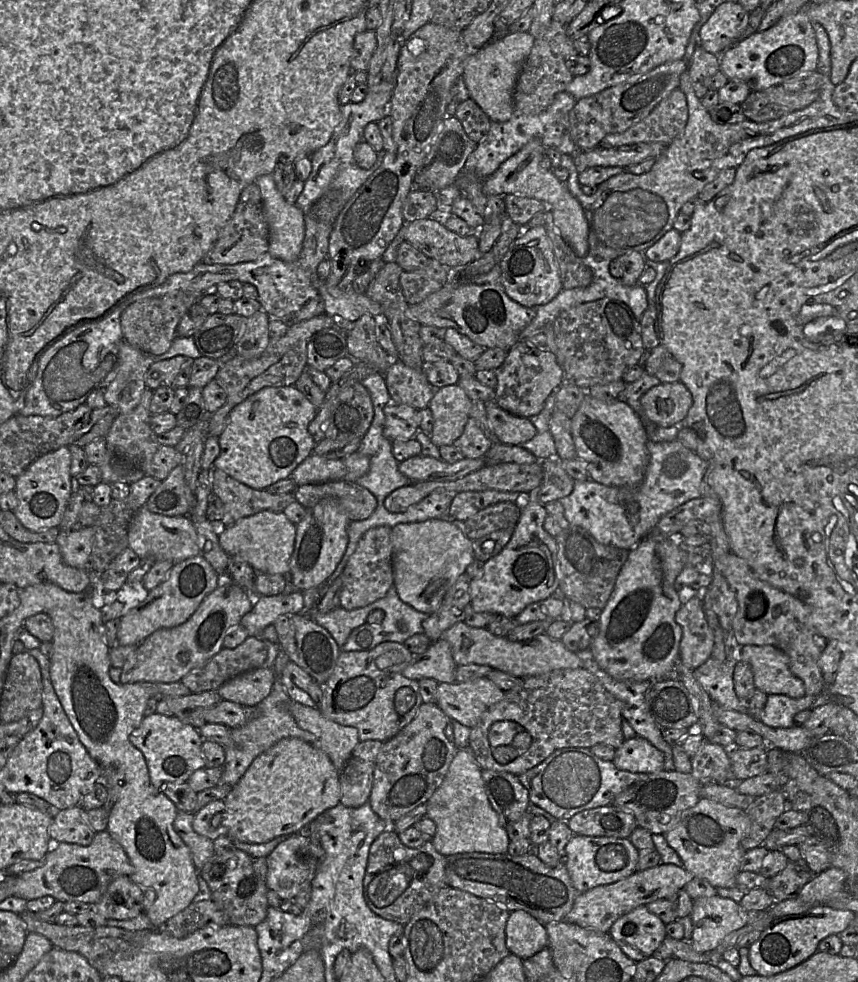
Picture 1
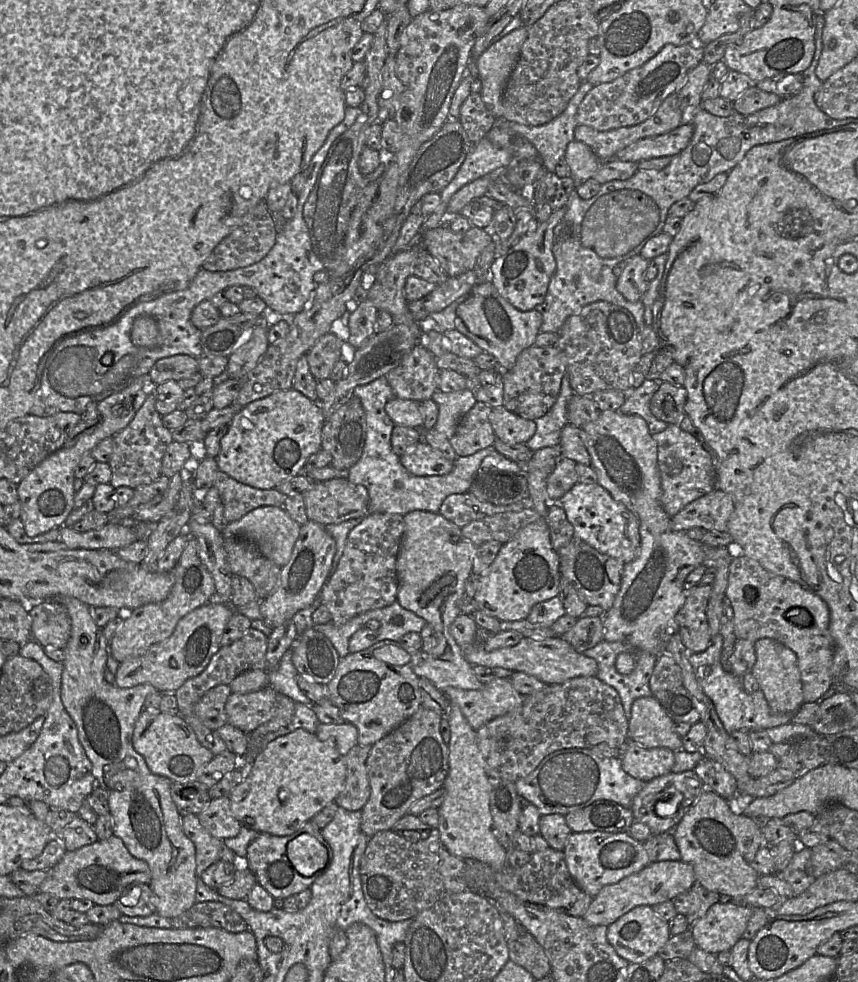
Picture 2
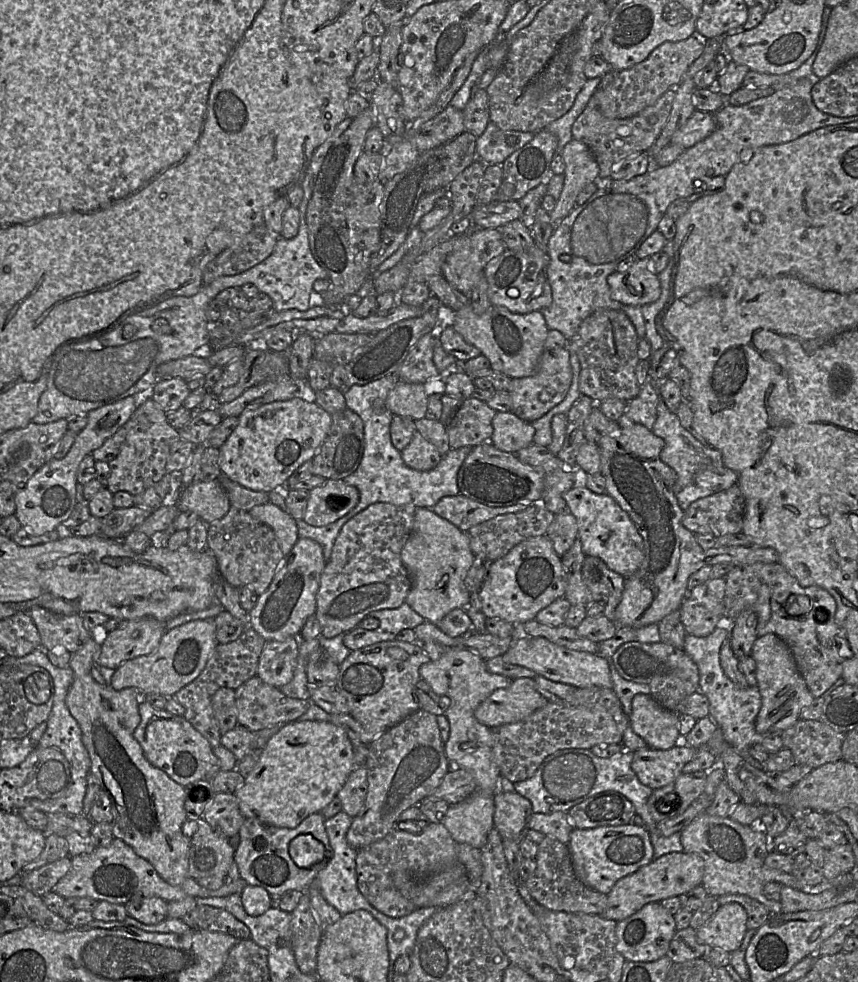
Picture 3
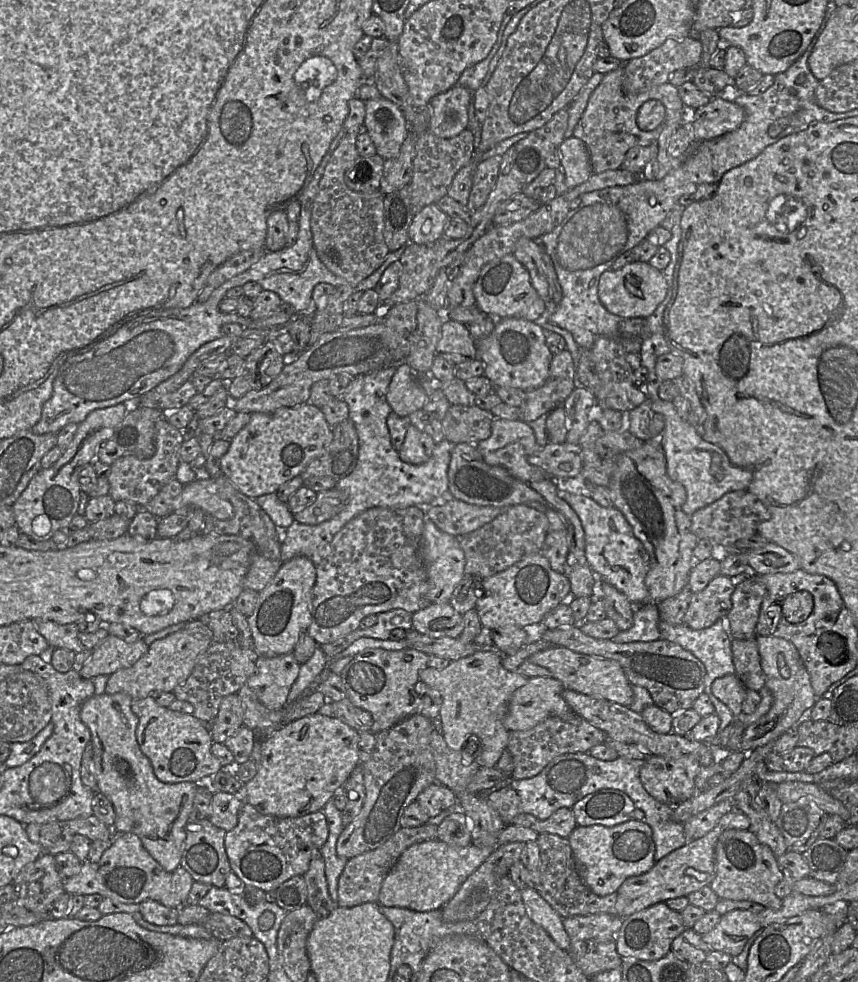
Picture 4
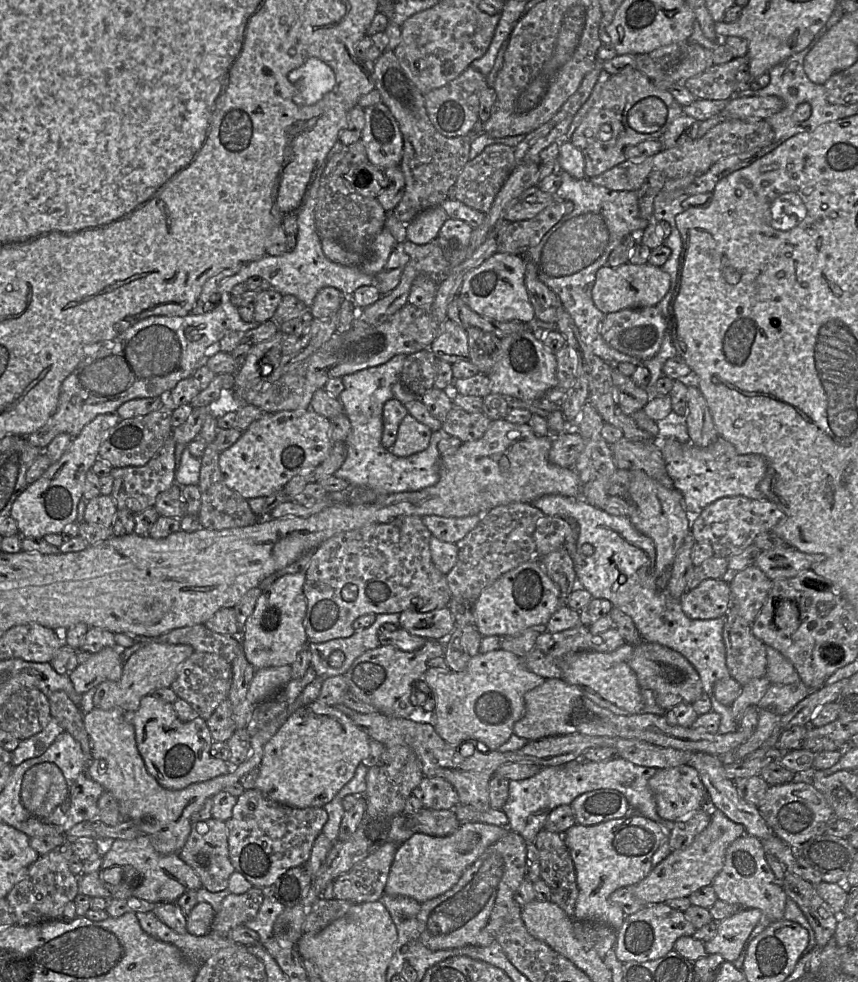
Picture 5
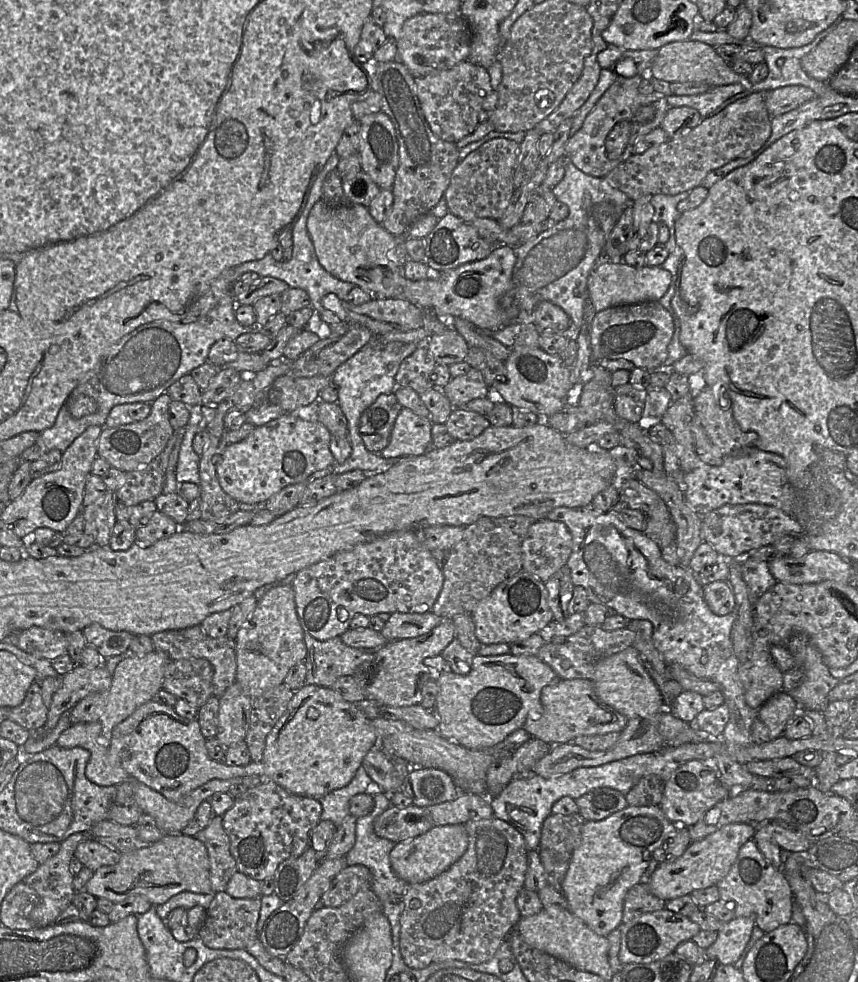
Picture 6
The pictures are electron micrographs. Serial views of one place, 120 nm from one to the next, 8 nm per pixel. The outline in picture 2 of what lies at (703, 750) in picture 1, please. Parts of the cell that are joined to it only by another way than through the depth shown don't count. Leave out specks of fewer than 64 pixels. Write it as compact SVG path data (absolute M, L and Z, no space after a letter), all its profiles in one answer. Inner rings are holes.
M705 756L693 770L703 782L704 788L712 790L727 801L737 795L735 778L709 757Z

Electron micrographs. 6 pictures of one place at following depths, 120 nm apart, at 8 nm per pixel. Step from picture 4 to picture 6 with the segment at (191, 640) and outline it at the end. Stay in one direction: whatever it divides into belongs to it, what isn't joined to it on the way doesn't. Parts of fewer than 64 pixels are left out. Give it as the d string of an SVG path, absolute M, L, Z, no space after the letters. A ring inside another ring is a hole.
M152 651L145 656L138 657L129 654L118 663L112 673L112 682L105 692L91 693L70 709L72 724L80 722L99 722L101 734L110 740L113 728L131 715L142 703L152 700L154 694L162 689L164 670L173 660L161 651Z

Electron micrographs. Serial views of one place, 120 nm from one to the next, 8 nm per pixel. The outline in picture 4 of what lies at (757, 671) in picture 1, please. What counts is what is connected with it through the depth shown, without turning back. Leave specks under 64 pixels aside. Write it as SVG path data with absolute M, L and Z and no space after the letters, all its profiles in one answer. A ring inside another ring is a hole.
M755 636L765 675L765 686L771 691L773 703L765 715L744 729L739 750L753 749L774 742L793 726L797 726L818 699L811 687L809 674L795 646L783 638L775 636Z

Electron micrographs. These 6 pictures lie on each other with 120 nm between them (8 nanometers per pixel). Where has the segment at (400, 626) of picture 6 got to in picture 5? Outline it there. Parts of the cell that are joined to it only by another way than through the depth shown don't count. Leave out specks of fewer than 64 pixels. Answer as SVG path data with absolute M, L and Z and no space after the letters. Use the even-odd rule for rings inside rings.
M448 606L430 612L407 609L399 614L398 627L425 639L445 641L456 627Z

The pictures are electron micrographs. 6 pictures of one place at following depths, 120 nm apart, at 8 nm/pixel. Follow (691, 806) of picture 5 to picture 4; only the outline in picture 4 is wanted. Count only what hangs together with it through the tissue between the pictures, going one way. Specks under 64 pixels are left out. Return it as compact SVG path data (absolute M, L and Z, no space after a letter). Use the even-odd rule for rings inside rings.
M650 755L640 769L645 790L663 804L676 806L696 793L695 779L700 763L693 755L668 757Z

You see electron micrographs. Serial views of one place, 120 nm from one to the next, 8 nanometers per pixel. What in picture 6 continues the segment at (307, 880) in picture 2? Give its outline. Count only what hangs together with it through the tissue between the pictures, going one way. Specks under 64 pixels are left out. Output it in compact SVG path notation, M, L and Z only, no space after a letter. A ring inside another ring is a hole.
M263 779L259 785L246 789L233 799L232 806L222 816L230 840L230 852L238 872L258 881L273 877L284 860L300 856L310 846L311 833L321 820L322 805L318 799L292 794L269 779Z

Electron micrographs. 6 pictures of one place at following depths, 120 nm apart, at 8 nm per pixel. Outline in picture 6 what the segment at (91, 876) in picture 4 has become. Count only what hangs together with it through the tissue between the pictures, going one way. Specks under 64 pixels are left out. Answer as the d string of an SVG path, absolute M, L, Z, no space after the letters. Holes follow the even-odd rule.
M165 834L141 849L121 853L116 864L97 869L87 882L84 892L96 898L106 898L115 904L131 896L142 896L157 906L185 891L212 893L207 849L194 836Z

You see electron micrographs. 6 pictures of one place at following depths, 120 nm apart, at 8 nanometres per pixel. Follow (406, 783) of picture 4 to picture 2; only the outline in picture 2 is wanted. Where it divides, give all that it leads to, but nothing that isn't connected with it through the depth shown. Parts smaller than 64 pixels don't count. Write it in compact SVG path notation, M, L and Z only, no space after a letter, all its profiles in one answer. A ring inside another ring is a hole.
M421 705L411 717L371 746L366 761L370 797L361 810L360 825L361 831L369 838L377 832L391 830L399 819L409 813L409 809L416 801L443 786L448 775L449 749L440 733L442 717L442 715Z

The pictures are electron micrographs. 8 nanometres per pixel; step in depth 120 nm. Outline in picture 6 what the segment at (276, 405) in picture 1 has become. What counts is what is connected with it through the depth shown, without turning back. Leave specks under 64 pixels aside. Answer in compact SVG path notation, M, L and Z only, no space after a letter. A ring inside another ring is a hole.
M284 413L253 431L241 442L229 444L216 456L216 473L223 491L239 503L263 504L284 487L304 482L317 471L330 470L335 464L330 451L329 430L318 421L300 419L294 413Z

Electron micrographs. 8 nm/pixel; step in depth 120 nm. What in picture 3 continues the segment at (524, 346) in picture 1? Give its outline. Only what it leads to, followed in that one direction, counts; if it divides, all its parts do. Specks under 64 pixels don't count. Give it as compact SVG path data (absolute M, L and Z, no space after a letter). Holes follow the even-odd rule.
M568 348L545 349L534 375L511 378L508 394L512 401L512 413L528 422L540 419L565 399L571 383L572 368Z

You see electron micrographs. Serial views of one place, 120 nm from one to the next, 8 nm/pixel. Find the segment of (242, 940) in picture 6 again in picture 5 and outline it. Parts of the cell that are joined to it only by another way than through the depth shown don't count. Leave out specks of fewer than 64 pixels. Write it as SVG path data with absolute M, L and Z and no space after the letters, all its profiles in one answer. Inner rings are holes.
M254 886L244 894L228 894L214 915L209 934L228 937L234 928L256 917L263 900L262 889Z

